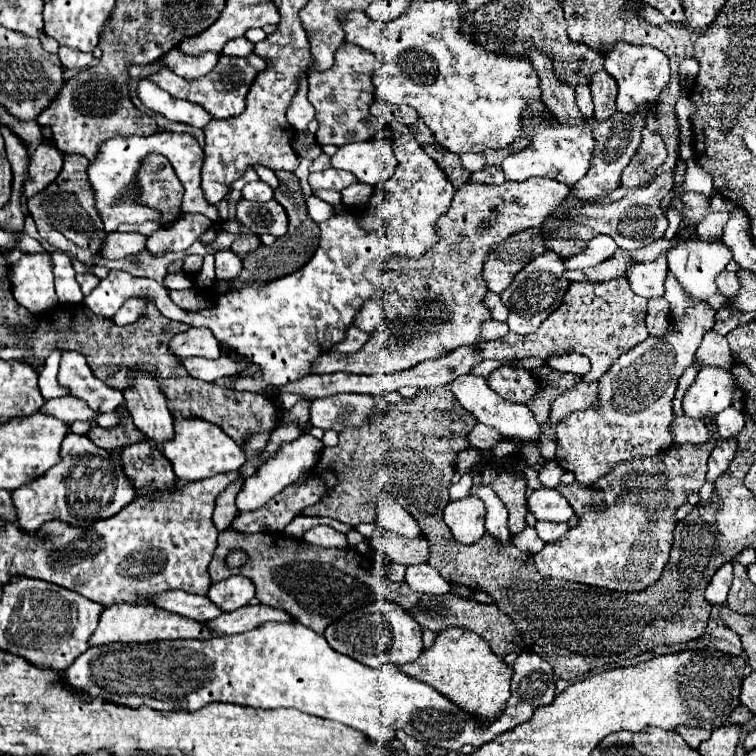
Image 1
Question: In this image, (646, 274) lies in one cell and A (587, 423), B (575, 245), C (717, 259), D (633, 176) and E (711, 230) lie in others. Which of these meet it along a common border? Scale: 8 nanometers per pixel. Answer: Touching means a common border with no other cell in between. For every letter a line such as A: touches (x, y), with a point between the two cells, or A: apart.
A: touches (664, 284)
B: apart
C: touches (666, 262)
D: apart
E: apart

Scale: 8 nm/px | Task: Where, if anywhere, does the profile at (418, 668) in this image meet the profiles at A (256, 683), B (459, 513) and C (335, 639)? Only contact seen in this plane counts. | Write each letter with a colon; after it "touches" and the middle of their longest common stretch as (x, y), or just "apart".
A: touches (457, 704)
B: apart
C: touches (413, 660)

